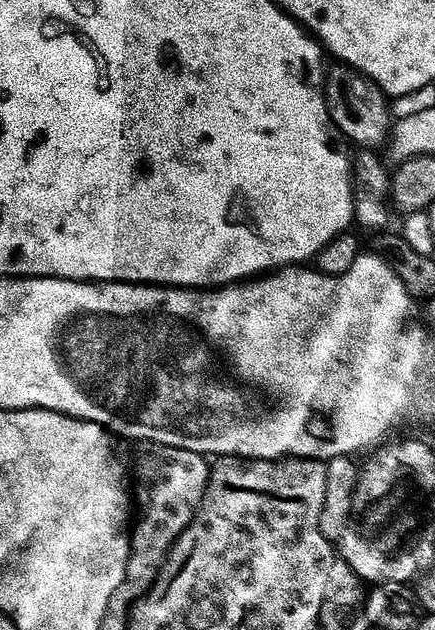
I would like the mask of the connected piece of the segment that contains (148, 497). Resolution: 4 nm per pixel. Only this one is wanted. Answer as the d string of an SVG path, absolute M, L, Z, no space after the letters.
M145 443L140 446L137 453L137 489L135 485L135 505L141 508L141 518L136 518L131 529L131 544L129 546L129 585L138 593L145 597L149 592L154 592L161 576L161 570L165 568L166 561L169 560L169 553L173 550L173 545L182 537L193 520L197 518L197 513L201 509L201 504L205 501L205 493L209 490L209 475L211 465L202 454L195 451L187 451L179 447L170 445L155 445Z

